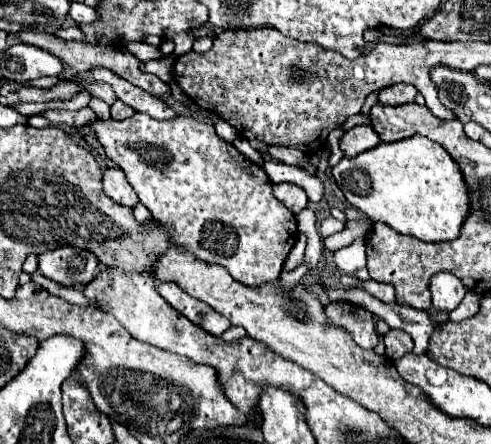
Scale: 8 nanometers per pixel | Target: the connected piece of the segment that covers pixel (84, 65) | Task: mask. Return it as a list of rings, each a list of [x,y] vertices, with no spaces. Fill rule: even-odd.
[[[18,32],[16,36],[20,38],[22,44],[38,46],[38,48],[42,48],[42,50],[46,50],[46,52],[52,52],[56,58],[60,58],[60,62],[62,62],[64,66],[72,68],[76,74],[88,74],[88,72],[92,72],[94,68],[108,68],[108,70],[112,70],[114,74],[118,74],[120,78],[128,80],[130,84],[142,88],[142,90],[146,90],[146,92],[150,92],[150,94],[154,94],[154,96],[158,96],[158,98],[164,98],[164,96],[170,94],[170,88],[168,88],[166,82],[162,82],[162,80],[160,80],[158,76],[154,76],[154,74],[142,72],[142,70],[138,68],[140,64],[138,64],[138,60],[136,60],[136,56],[130,54],[128,50],[120,48],[120,46],[92,46],[92,44],[80,44],[80,42],[76,42],[76,40],[62,40],[62,38],[56,38],[56,36],[52,36],[52,34],[44,34],[44,32]]]

